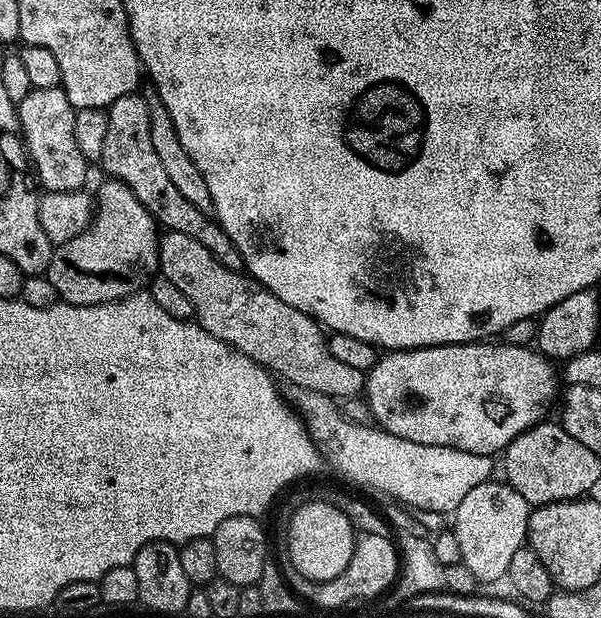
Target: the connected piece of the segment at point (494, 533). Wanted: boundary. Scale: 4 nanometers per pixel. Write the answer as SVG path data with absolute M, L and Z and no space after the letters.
M493 478L474 486L474 490L462 498L454 513L454 531L461 551L459 563L473 576L473 581L503 581L508 575L510 557L526 544L529 502L517 492L499 492L499 483L501 484L499 479Z

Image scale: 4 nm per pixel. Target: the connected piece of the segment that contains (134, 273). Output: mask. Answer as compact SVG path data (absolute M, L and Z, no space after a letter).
M108 178L101 186L100 193L95 193L91 224L53 251L52 264L46 275L56 287L57 297L66 304L113 304L115 300L125 300L128 296L145 291L157 275L160 266L161 235L152 209L136 195L133 188L123 180Z

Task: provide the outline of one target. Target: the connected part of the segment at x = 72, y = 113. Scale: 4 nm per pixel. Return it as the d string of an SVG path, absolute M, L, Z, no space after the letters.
M63 87L33 88L18 102L18 132L24 141L35 179L44 192L78 192L85 187L84 179L88 176L90 164L85 160L74 138L76 113L77 109L72 107L70 98L64 92Z

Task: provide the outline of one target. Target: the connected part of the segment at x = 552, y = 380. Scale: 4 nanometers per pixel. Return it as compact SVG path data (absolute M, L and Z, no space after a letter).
M477 342L474 344L447 344L446 346L434 346L433 348L410 348L407 350L392 350L381 355L379 362L372 367L372 371L366 376L366 397L368 396L368 408L372 411L371 419L384 431L400 438L406 438L410 442L418 442L426 446L446 446L466 450L470 454L482 454L483 456L495 457L503 453L504 449L514 442L516 436L523 432L529 432L545 419L548 407L552 399L557 399L556 372L552 369L553 361L543 352L532 346L522 344L509 344L507 342Z

